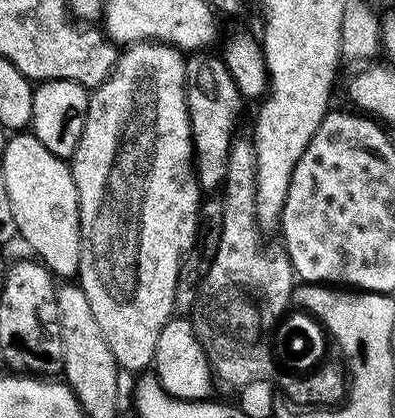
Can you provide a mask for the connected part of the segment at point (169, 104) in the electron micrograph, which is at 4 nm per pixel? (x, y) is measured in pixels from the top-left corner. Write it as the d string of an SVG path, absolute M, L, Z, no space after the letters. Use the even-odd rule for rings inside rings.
M136 42L126 49L127 52L118 57L115 69L107 77L105 83L90 93L87 102L87 117L85 130L81 134L81 142L77 146L75 155L70 157L71 173L77 186L79 199L79 241L81 254L79 255L79 271L77 283L81 290L85 290L85 298L89 298L89 307L97 318L97 326L101 326L101 334L105 334L105 342L109 342L109 350L113 350L115 363L124 373L135 372L143 374L154 365L157 338L161 338L161 330L172 319L175 312L173 294L177 286L179 263L183 254L193 242L195 231L199 225L199 196L200 181L195 179L193 167L193 142L191 141L191 127L189 126L189 110L187 109L187 65L185 56L180 49L172 48L169 44L158 42Z

